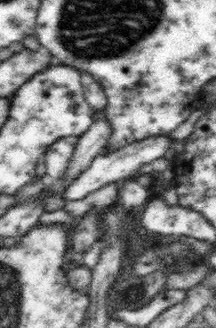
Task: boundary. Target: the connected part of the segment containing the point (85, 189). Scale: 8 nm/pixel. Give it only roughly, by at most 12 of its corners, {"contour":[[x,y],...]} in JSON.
{"contour":[[153,136],[97,155],[61,193],[83,200],[104,185],[136,177],[164,158],[170,136]]}

